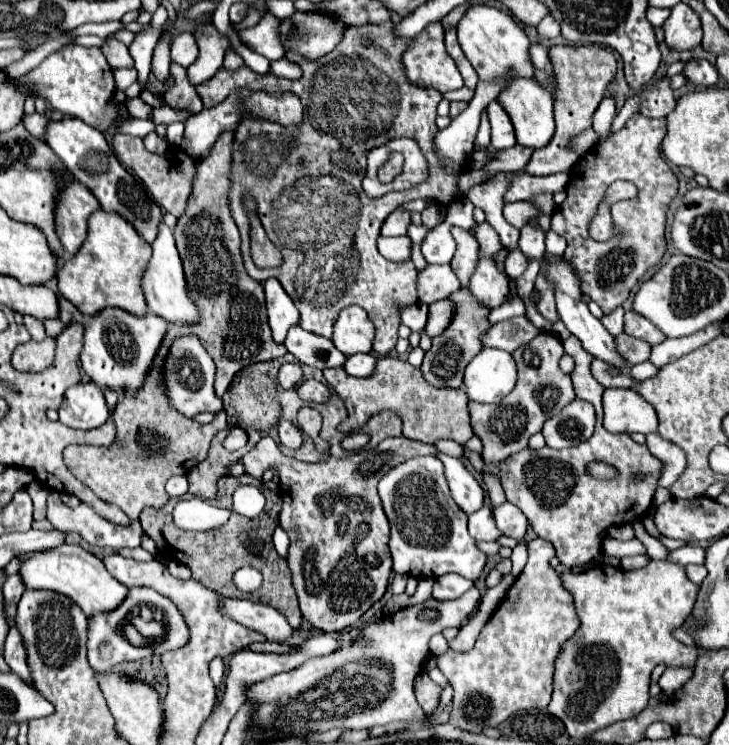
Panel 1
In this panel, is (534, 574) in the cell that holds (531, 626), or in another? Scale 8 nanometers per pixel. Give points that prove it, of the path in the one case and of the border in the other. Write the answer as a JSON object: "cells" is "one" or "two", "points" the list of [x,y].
{"cells":"one","points":[[529,600]]}

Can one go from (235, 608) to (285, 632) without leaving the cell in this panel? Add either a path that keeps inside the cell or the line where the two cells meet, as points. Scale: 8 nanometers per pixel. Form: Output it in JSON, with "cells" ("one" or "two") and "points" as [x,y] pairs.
{"cells":"one","points":[[270,621],[282,628]]}

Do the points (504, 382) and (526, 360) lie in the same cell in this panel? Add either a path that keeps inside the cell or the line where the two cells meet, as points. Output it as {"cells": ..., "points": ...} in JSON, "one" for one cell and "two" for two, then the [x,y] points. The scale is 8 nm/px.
{"cells":"two","points":[[470,400],[477,403],[493,404],[501,402],[511,393],[518,379],[518,369],[513,354]]}

